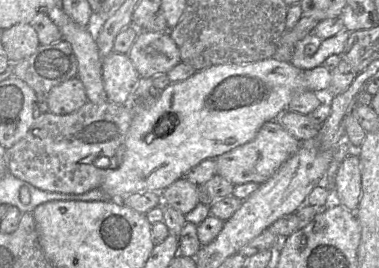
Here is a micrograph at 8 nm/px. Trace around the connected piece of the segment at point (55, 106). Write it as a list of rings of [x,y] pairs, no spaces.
[[[76,76],[50,89],[47,93],[47,110],[66,115],[78,110],[87,101],[84,85]]]

